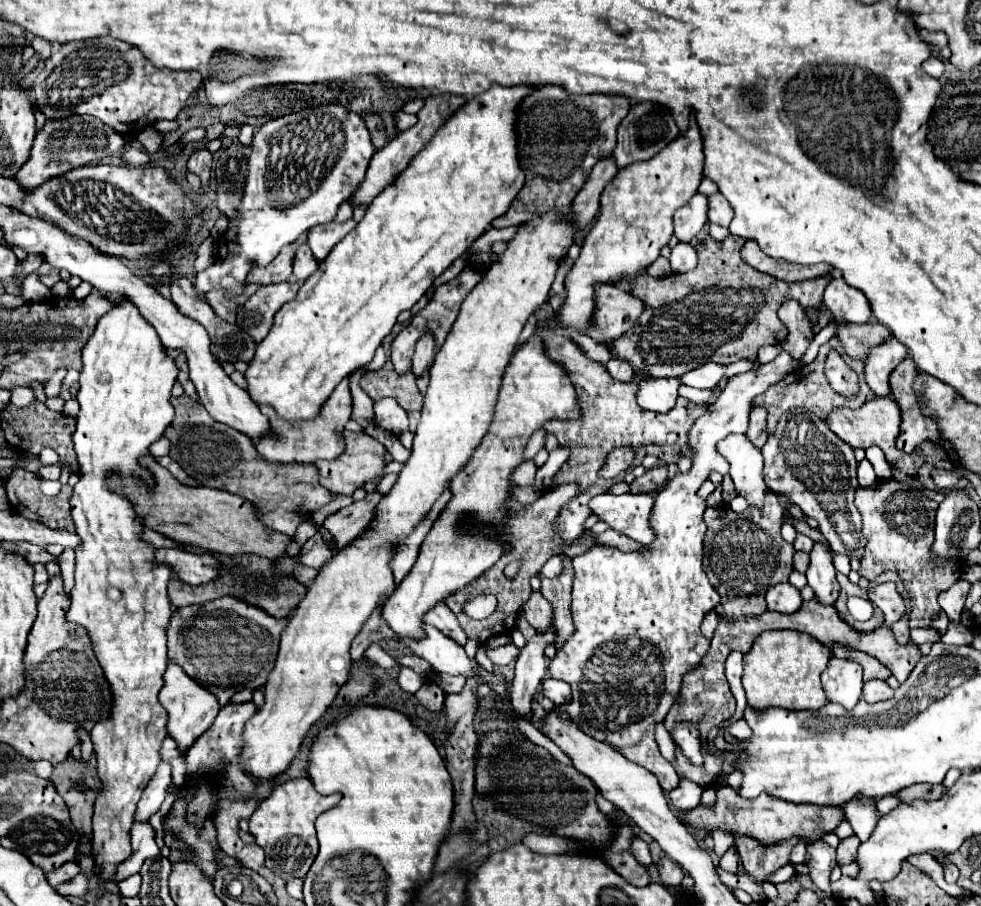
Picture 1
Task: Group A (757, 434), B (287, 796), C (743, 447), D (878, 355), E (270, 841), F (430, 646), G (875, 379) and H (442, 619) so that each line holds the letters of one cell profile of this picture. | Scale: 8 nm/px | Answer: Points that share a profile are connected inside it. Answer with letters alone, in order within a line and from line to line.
A
B E
C
D G
F
H

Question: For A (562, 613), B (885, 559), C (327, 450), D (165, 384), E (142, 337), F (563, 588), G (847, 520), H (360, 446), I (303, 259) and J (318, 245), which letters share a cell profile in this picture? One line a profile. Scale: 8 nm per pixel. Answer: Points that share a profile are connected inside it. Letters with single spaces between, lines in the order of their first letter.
A F
B
C
D E
G
H
I
J

